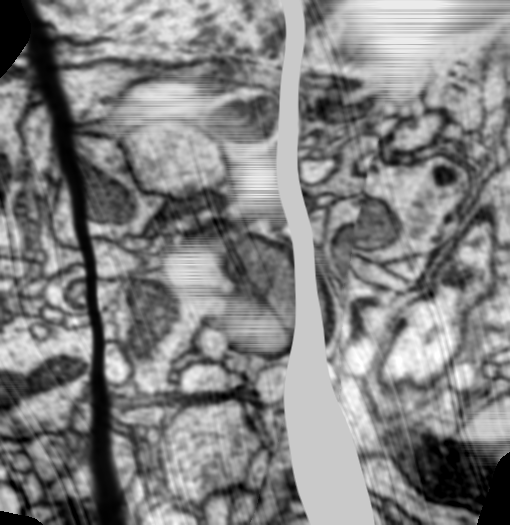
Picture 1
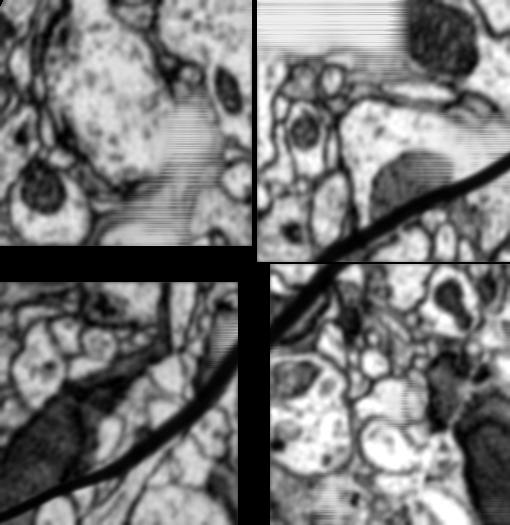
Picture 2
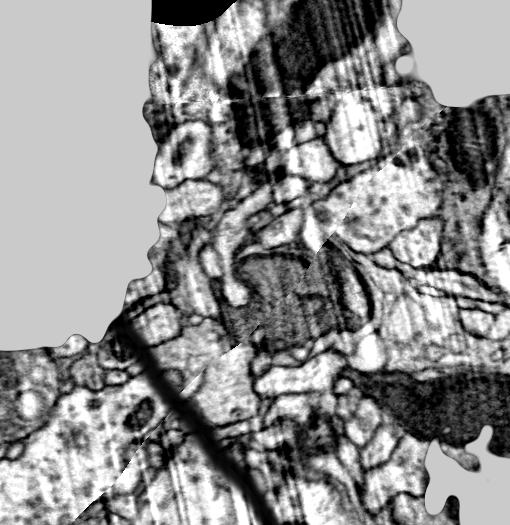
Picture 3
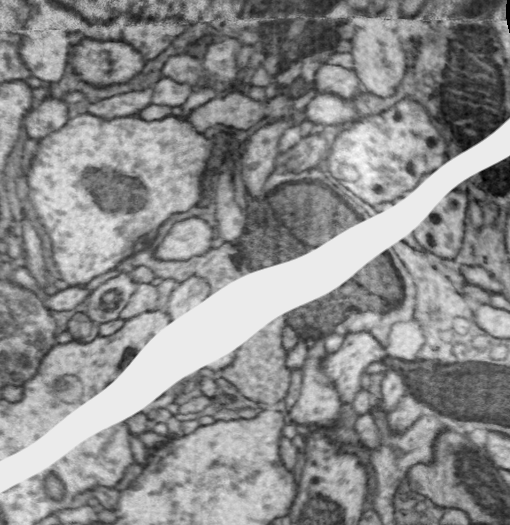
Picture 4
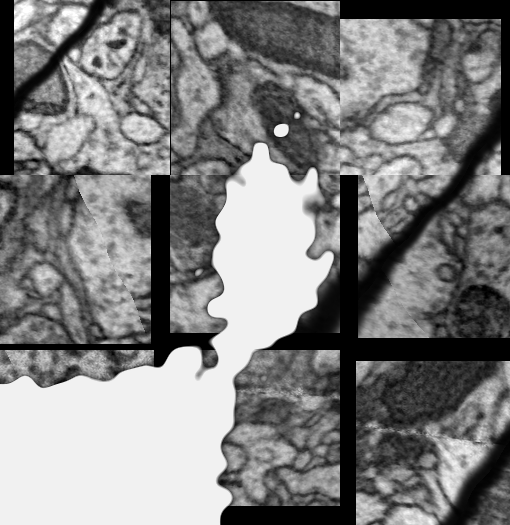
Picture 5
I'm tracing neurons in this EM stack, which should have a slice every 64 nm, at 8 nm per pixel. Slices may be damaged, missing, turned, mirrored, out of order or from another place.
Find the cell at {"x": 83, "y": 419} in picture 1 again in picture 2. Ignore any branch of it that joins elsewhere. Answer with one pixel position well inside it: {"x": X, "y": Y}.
{"x": 191, "y": 75}

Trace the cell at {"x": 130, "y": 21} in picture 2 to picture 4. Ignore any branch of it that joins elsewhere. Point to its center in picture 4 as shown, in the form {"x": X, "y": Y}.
{"x": 107, "y": 496}

